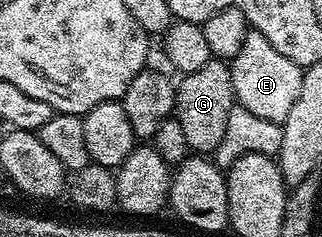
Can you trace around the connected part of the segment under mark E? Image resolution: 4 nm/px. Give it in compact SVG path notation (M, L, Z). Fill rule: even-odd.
M251 30L246 34L246 42L242 42L242 50L238 50L238 54L230 62L230 67L235 103L250 110L250 114L255 114L258 118L266 118L266 122L283 125L294 102L298 102L298 94L302 94L304 68L290 62L286 54L278 54L278 50L270 46L269 40Z

